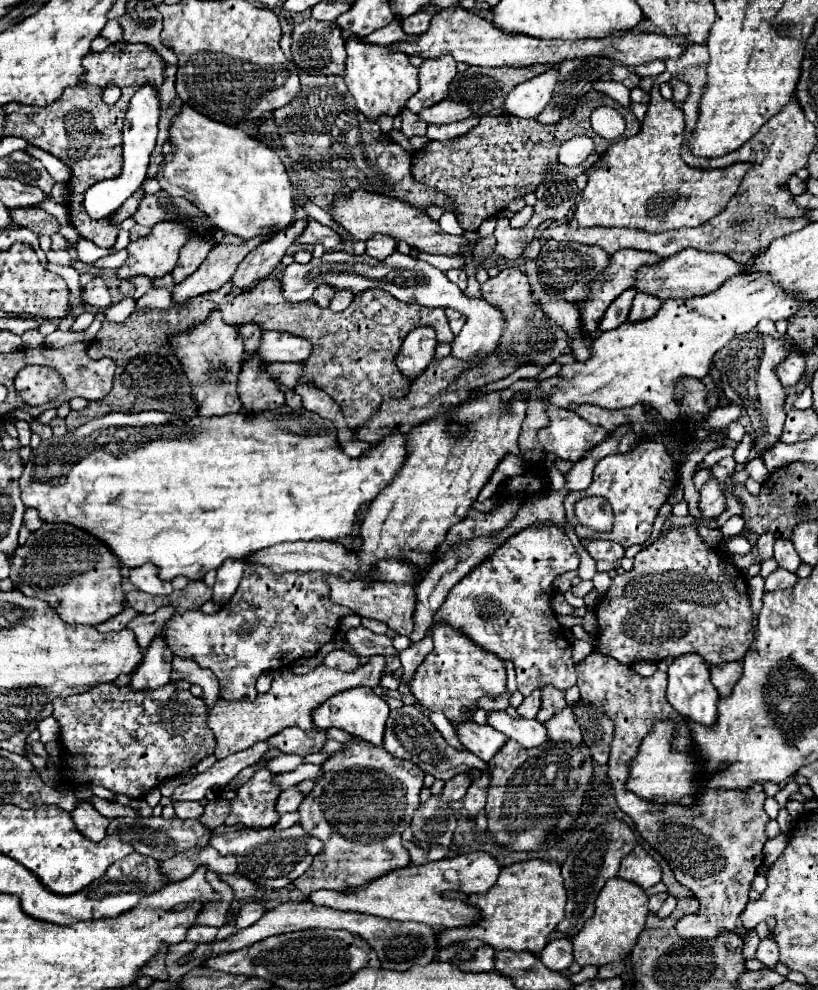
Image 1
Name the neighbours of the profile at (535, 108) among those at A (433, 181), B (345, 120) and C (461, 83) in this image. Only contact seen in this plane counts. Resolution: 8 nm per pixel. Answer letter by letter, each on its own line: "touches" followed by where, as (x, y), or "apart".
A: touches (519, 116)
B: apart
C: touches (526, 79)

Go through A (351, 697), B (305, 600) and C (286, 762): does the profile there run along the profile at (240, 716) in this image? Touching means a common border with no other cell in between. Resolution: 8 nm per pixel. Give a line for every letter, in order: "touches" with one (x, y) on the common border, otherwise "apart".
A: touches (336, 695)
B: touches (240, 699)
C: apart

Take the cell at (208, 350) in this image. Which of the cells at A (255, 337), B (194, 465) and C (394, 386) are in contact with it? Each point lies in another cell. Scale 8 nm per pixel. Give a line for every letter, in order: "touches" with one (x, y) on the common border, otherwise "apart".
A: touches (243, 341)
B: touches (223, 414)
C: touches (227, 321)

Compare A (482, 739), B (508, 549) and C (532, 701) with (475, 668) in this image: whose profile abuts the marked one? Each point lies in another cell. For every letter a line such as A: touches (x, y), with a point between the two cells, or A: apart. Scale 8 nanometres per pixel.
A: touches (464, 721)
B: touches (464, 638)
C: apart

